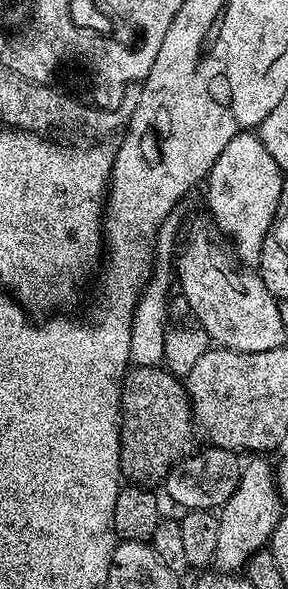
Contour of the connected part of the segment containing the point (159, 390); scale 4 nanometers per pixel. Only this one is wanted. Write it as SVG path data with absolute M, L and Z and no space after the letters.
M139 366L129 369L124 376L124 384L120 388L120 473L129 483L145 488L155 487L155 482L156 485L163 483L168 471L189 449L188 441L194 438L188 391L185 383L181 379L179 382L172 374L175 373L156 366Z

